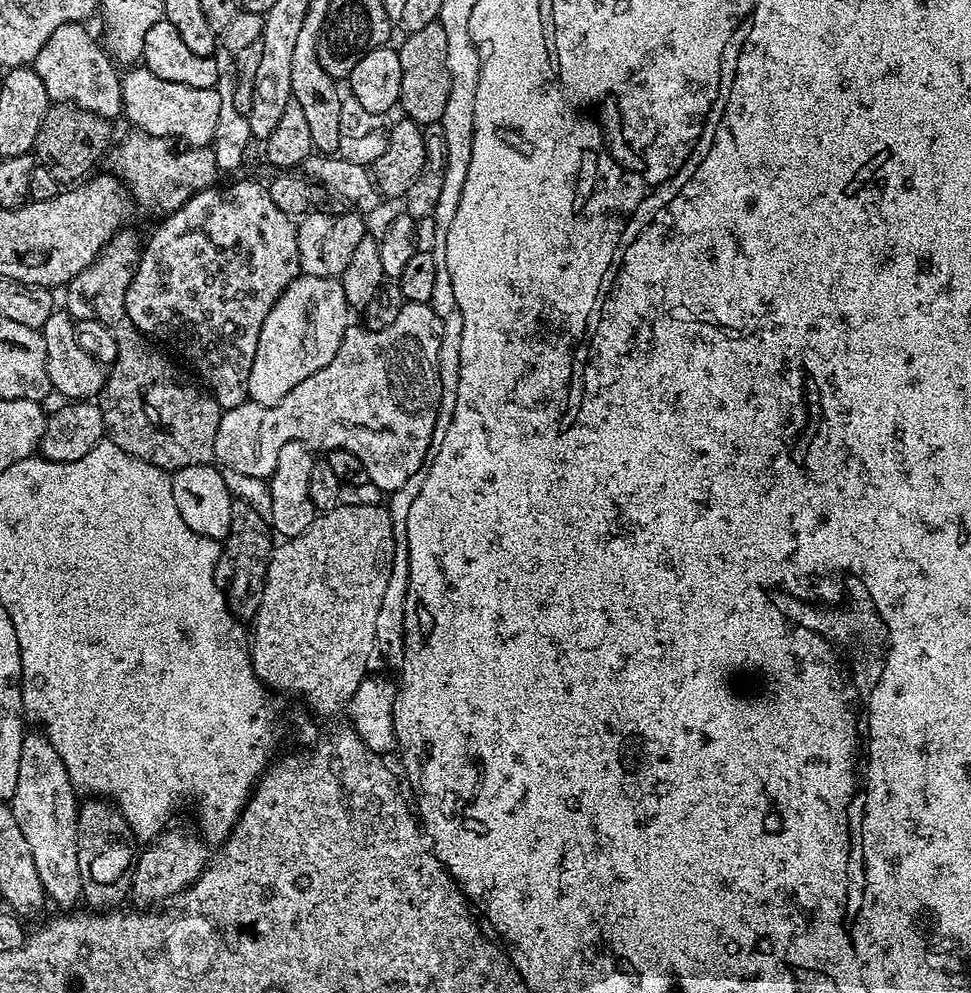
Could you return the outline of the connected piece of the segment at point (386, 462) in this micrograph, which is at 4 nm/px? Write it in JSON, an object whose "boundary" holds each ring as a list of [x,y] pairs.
{"boundary":[[[406,302],[402,314],[398,314],[398,319],[386,326],[386,330],[371,332],[363,326],[349,326],[342,346],[338,346],[338,354],[334,354],[322,370],[306,378],[306,382],[298,382],[282,402],[274,406],[249,402],[227,409],[220,417],[215,459],[238,474],[265,479],[271,477],[274,466],[278,466],[278,450],[282,450],[286,442],[297,440],[320,454],[341,448],[362,458],[368,482],[378,486],[384,494],[396,492],[425,467],[430,456],[436,412],[440,409],[440,338],[443,335],[442,322],[431,304]]]}

